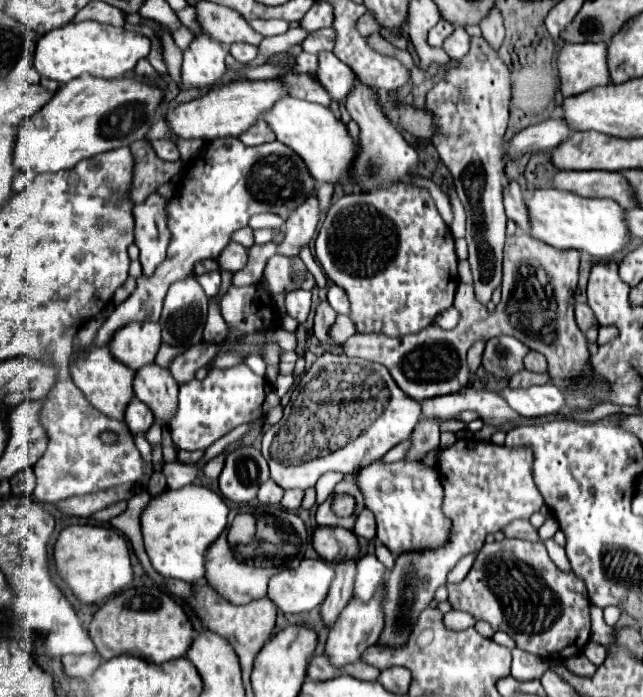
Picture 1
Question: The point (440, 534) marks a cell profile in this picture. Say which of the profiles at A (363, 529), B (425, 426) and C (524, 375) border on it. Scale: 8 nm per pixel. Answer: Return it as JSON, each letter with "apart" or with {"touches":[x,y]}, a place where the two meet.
{"A":{"touches":[375,519]},"B":{"touches":[412,459]},"C":"apart"}

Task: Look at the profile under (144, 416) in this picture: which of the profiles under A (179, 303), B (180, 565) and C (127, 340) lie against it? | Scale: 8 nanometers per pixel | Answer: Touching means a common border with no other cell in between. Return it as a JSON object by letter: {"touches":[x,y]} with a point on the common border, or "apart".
{"A":"apart","B":"apart","C":"apart"}

